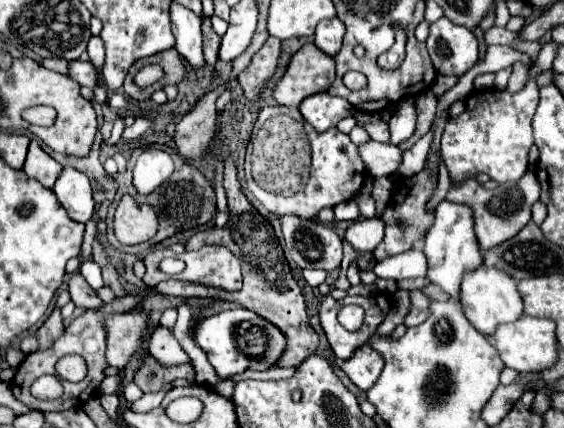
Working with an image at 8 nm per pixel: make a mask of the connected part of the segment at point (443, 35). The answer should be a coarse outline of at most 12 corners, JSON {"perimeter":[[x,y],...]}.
{"perimeter":[[446,16],[430,24],[426,48],[442,75],[478,62],[476,36]]}

